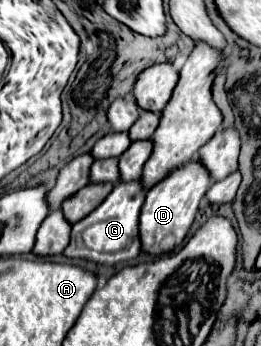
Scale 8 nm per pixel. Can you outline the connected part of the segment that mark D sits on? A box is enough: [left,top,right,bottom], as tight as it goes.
[138,161,212,255]

